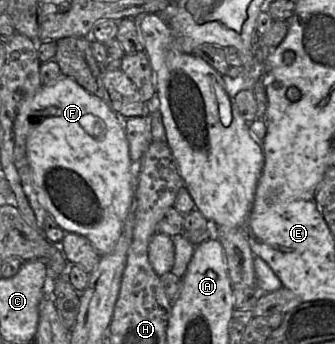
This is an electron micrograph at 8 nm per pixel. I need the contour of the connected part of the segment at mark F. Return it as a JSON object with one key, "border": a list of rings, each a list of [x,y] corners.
{"border":[[[61,76],[55,82],[41,85],[31,103],[31,129],[26,140],[26,154],[32,173],[33,184],[38,198],[48,214],[66,233],[75,233],[86,237],[101,255],[111,253],[121,236],[124,223],[129,211],[134,211],[135,188],[137,181],[137,165],[133,163],[129,154],[129,144],[124,129],[124,120],[98,96],[88,92],[74,79]]]}

